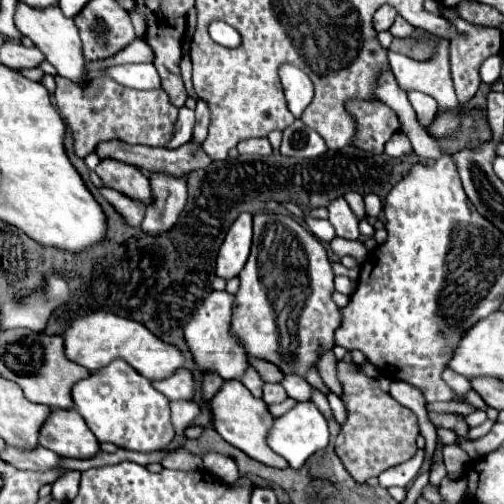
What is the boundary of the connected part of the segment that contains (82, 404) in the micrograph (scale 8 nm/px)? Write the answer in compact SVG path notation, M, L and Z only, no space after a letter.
M112 360L108 366L76 382L70 396L74 400L74 408L98 442L112 442L134 452L156 452L166 450L174 440L174 428L168 412L170 400L160 396L160 392L154 392L150 380L134 372L134 368L124 360Z

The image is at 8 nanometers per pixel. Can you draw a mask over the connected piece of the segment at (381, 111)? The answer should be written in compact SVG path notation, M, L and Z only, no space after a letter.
M348 100L344 104L356 120L356 136L352 144L372 154L382 154L388 138L402 130L400 118L388 106L370 106L368 100Z

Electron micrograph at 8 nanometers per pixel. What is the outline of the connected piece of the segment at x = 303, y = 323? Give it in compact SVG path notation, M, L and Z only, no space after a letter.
M256 214L254 216L254 240L252 240L252 252L250 252L250 258L244 266L244 270L238 274L240 278L240 288L234 296L234 308L232 308L232 324L230 324L230 332L232 336L236 336L236 340L242 344L242 348L246 350L248 356L254 356L254 358L262 358L262 360L268 360L272 364L276 364L280 368L280 372L284 376L290 376L290 374L296 374L300 378L306 378L306 372L310 366L316 366L318 360L320 360L320 352L322 350L328 350L328 348L334 348L334 332L336 328L340 328L342 324L342 314L340 314L340 308L334 304L332 300L332 292L334 292L334 274L332 274L332 266L330 266L330 260L328 260L328 252L324 248L324 244L308 230L304 230L296 220L288 218L288 216L282 216L282 214Z

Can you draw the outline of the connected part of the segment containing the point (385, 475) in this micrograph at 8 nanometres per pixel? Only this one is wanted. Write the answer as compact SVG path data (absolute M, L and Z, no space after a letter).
M418 450L412 460L384 470L378 476L380 486L384 486L384 488L390 488L390 486L408 486L416 478L416 474L418 474L418 470L422 466L422 458L424 458L424 452Z

